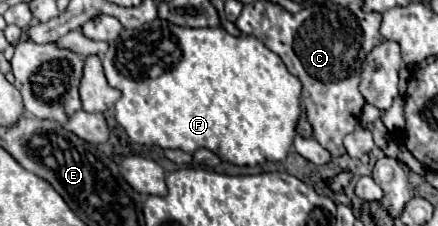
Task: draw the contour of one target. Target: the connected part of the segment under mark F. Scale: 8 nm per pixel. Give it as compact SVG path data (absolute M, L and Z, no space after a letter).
M154 19L140 29L124 29L120 37L110 43L102 65L108 83L122 91L116 103L116 121L134 143L182 149L186 153L210 149L234 165L250 167L264 161L282 161L292 147L300 117L302 83L290 75L282 59L254 35L232 37L222 27L192 29Z

